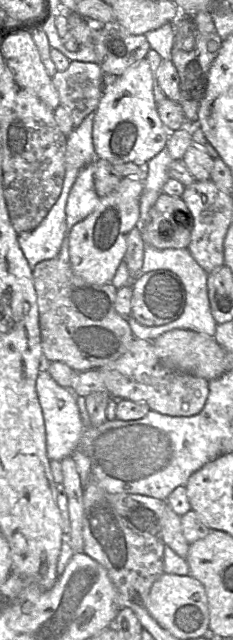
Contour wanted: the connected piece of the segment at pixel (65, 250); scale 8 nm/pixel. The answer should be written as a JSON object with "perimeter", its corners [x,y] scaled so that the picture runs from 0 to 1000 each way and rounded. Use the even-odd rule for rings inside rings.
{"perimeter":[[[403,253],[343,266],[279,322],[283,363],[249,405],[296,409],[296,363],[335,347],[361,344],[412,323],[425,308],[403,294]]]}

